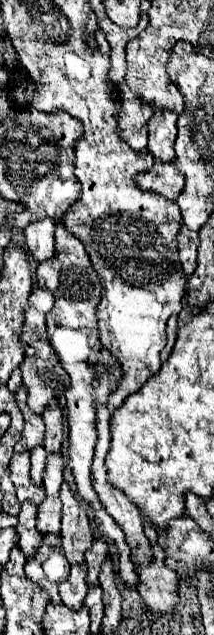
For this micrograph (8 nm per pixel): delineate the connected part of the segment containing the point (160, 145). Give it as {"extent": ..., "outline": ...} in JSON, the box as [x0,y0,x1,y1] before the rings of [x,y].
{"extent":[148,109,178,163],"outline":[[[160,109],[148,121],[148,151],[156,163],[170,163],[174,159],[178,115],[170,109]]]}

